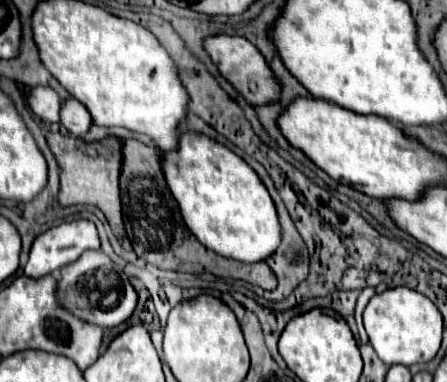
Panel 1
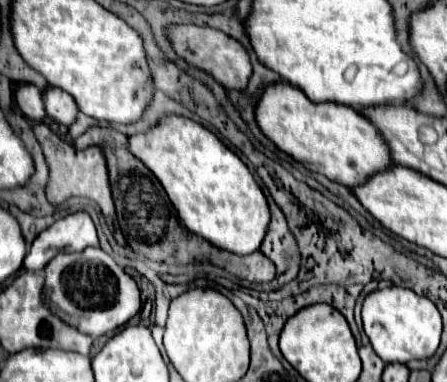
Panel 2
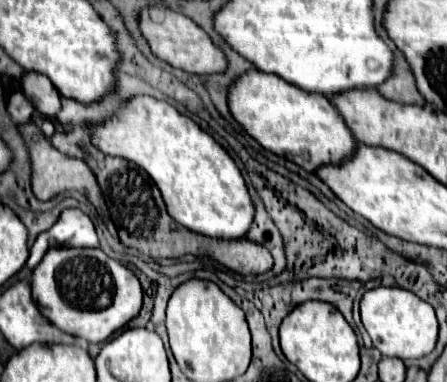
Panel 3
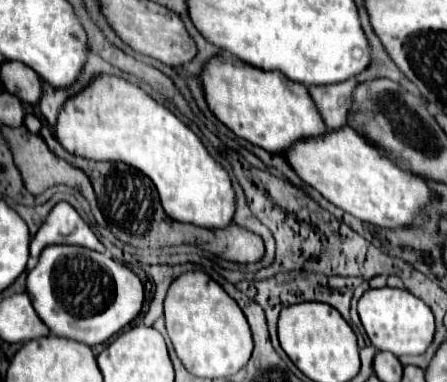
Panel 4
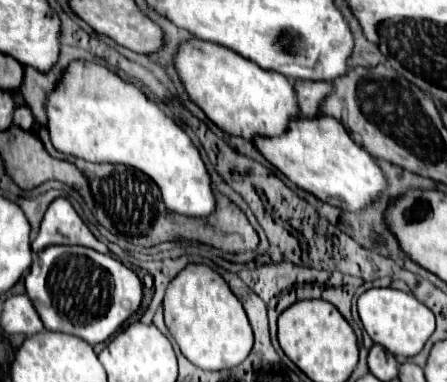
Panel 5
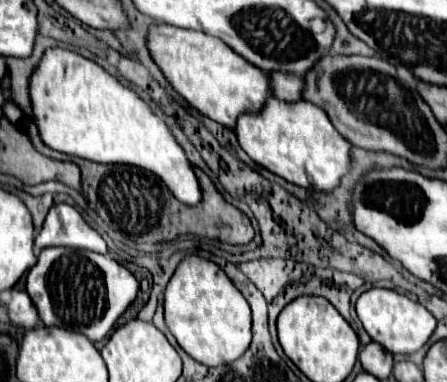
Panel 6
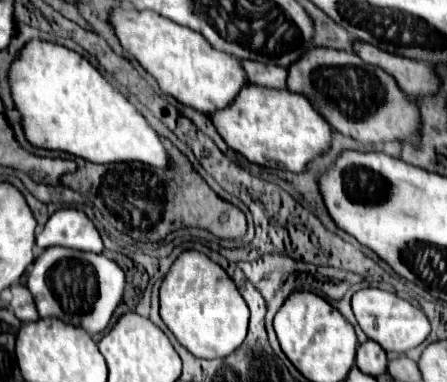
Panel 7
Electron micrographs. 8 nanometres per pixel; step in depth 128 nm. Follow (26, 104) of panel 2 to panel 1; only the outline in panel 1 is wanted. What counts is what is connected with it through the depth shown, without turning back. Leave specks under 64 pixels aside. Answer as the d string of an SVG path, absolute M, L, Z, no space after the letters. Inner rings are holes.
M32 88L28 94L30 110L44 122L58 122L60 120L60 96L52 88Z

